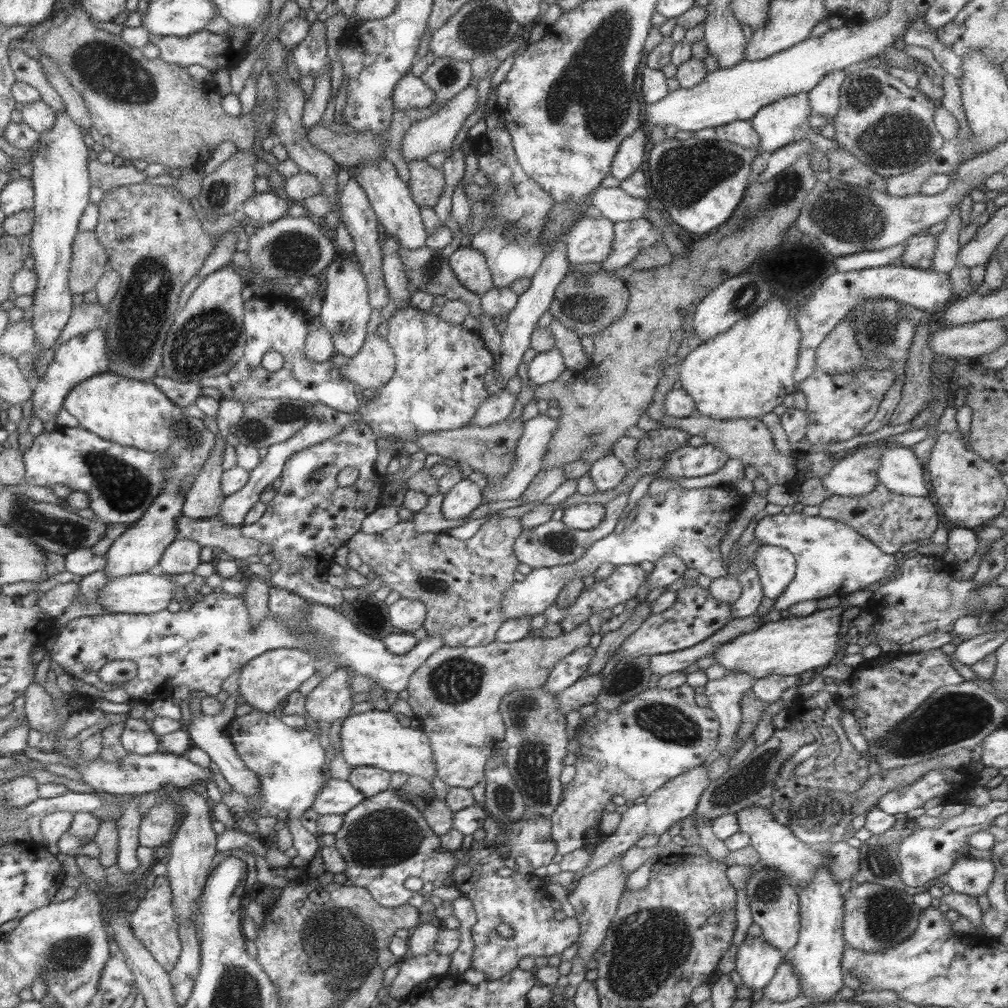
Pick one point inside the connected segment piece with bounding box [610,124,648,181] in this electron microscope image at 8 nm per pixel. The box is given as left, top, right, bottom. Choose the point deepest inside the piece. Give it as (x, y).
(630, 152)

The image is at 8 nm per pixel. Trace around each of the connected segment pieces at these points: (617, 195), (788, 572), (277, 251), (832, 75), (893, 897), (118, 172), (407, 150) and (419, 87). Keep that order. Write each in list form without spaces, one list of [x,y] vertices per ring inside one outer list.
[[[597,187],[592,204],[599,209],[600,216],[612,223],[637,220],[645,216],[645,210],[653,204],[653,199],[638,199],[629,196],[621,187]]]
[[[760,545],[753,565],[765,597],[774,600],[792,580],[795,572],[794,557],[782,546]]]
[[[285,215],[273,222],[257,225],[255,232],[248,237],[246,248],[248,265],[251,265],[255,277],[265,279],[277,279],[277,277],[295,277],[301,279],[303,276],[303,261],[305,261],[305,277],[315,276],[317,272],[324,271],[329,263],[338,256],[335,253],[334,243],[331,236],[325,233],[319,221],[309,216],[291,217]]]
[[[833,70],[825,74],[809,92],[806,92],[811,110],[818,116],[831,118],[836,115],[839,108],[840,84],[843,83],[845,76],[843,70]]]
[[[867,882],[855,884],[843,894],[842,898],[844,901],[843,940],[847,947],[866,953],[889,948],[911,936],[917,928],[918,916],[922,911],[913,903],[913,896],[909,896],[904,891]]]
[[[88,159],[88,173],[90,174],[90,184],[108,191],[116,186],[139,184],[147,178],[141,170],[137,170],[133,165],[113,166],[111,163],[101,163]]]
[[[467,85],[459,91],[451,100],[425,119],[406,124],[403,139],[401,141],[401,152],[405,162],[415,159],[425,159],[433,152],[443,151],[451,147],[451,142],[459,128],[463,126],[465,118],[473,114],[477,104],[477,85]]]
[[[405,74],[399,82],[396,83],[391,93],[392,108],[399,108],[405,111],[410,108],[420,109],[432,104],[434,94],[429,86],[423,84],[423,81],[413,74]]]

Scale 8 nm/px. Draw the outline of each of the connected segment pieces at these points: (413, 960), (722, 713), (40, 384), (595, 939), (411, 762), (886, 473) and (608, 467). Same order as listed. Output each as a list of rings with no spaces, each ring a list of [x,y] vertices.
[[[433,950],[424,955],[413,956],[409,951],[399,958],[398,972],[387,986],[386,998],[399,999],[413,988],[414,984],[447,972],[449,954],[436,954]]]
[[[730,670],[721,678],[708,680],[704,684],[708,707],[715,713],[720,724],[716,749],[721,756],[727,751],[733,751],[734,734],[742,717],[740,700],[742,694],[752,687],[752,683],[750,674]]]
[[[103,325],[91,330],[91,332],[85,332],[85,334],[69,338],[67,342],[59,345],[47,365],[45,374],[32,382],[31,413],[33,416],[41,420],[42,424],[49,421],[55,422],[56,415],[62,408],[66,392],[75,384],[94,374],[105,372],[108,368],[107,346],[105,345],[107,345],[107,342],[105,342]]]
[[[618,854],[598,869],[576,876],[567,901],[574,908],[573,918],[579,923],[580,933],[575,959],[573,959],[572,967],[567,975],[569,986],[577,987],[585,980],[587,970],[584,964],[593,956],[593,951],[601,946],[601,941],[605,938],[604,932],[615,916],[621,894],[626,890],[625,879],[627,875],[622,867],[622,854]]]
[[[369,709],[351,713],[341,720],[339,731],[339,755],[351,769],[357,766],[373,766],[389,773],[404,773],[409,776],[433,780],[435,762],[428,736],[421,728],[401,726],[395,714],[389,710]]]
[[[893,444],[881,448],[878,481],[895,494],[929,497],[929,484],[920,460],[910,447]]]
[[[609,453],[592,462],[588,471],[596,489],[603,492],[619,484],[628,468],[613,453]]]

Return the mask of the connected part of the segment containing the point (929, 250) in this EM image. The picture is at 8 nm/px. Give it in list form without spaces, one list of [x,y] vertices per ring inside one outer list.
[[[928,232],[913,234],[906,241],[899,263],[920,270],[932,269],[937,239]]]

